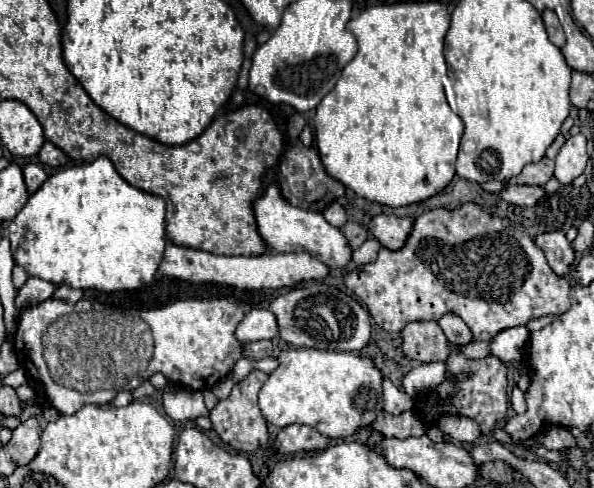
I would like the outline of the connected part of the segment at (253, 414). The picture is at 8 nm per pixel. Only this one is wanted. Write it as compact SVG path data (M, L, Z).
M257 371L249 373L249 377L239 381L233 387L231 395L227 399L219 401L217 407L209 413L213 429L217 431L221 441L231 445L235 451L255 451L257 447L267 443L267 423L265 423L265 419L261 415L261 409L257 405L257 393L259 393L263 383L265 383L263 373L257 373Z

